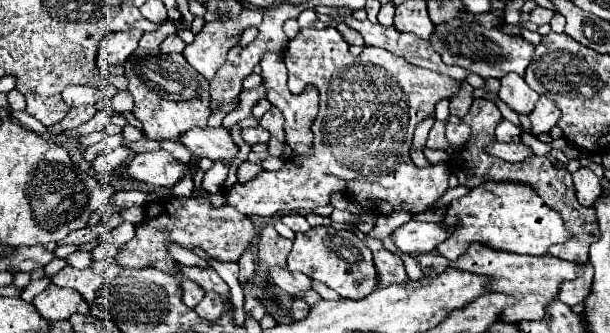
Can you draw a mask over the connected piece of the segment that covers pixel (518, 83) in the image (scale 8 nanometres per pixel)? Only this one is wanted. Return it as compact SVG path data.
M507 74L501 78L499 98L517 114L529 114L539 100L539 94L527 86L527 82L519 74Z

